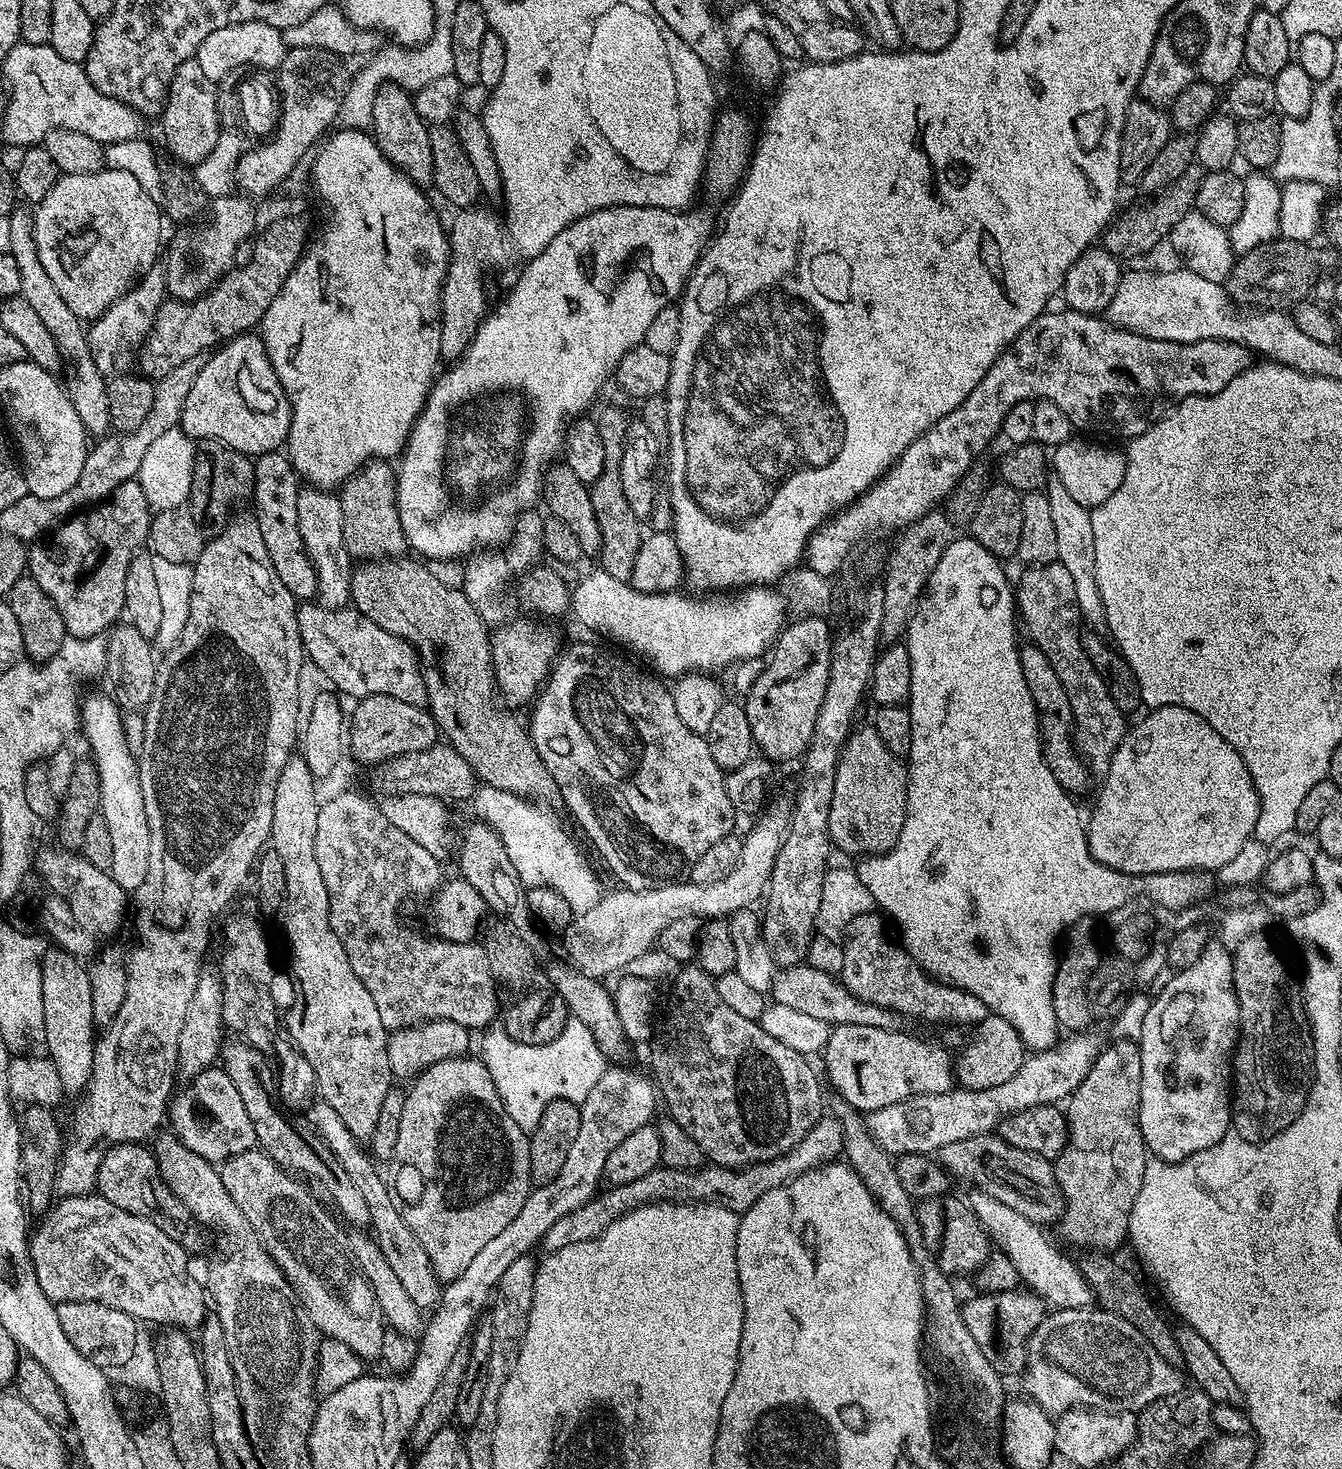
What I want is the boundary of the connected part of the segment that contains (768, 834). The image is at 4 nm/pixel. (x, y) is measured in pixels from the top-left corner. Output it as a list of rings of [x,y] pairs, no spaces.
[[[776,804],[770,808],[748,833],[743,833],[740,864],[734,866],[726,878],[713,884],[673,882],[646,890],[621,887],[620,892],[601,895],[594,906],[579,913],[562,933],[567,959],[587,976],[597,975],[596,964],[600,968],[627,969],[640,960],[659,941],[662,930],[678,918],[730,918],[738,910],[752,908],[755,900],[759,901],[765,895],[780,844],[788,831],[789,805]]]

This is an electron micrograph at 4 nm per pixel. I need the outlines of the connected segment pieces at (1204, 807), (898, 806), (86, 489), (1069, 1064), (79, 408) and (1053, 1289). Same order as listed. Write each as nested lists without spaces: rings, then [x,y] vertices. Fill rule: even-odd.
[[[1167,704],[1161,708],[1151,709],[1136,725],[1129,727],[1124,733],[1124,740],[1118,746],[1118,750],[1112,756],[1112,761],[1107,772],[1103,773],[1104,785],[1100,788],[1100,797],[1096,800],[1096,809],[1092,812],[1092,817],[1086,820],[1086,835],[1088,838],[1088,849],[1090,854],[1106,867],[1114,869],[1115,872],[1124,872],[1127,875],[1136,877],[1144,875],[1154,875],[1159,872],[1191,872],[1199,870],[1201,873],[1212,874],[1220,868],[1226,866],[1228,862],[1237,857],[1243,844],[1253,839],[1258,822],[1260,798],[1256,792],[1250,770],[1246,766],[1244,759],[1214,730],[1205,722],[1197,712],[1192,712],[1188,708]]]
[[[875,727],[859,728],[845,740],[836,762],[828,836],[839,851],[867,858],[889,852],[902,834],[908,813],[908,770],[901,757],[886,750]]]
[[[194,359],[190,362],[182,362],[182,366],[174,366],[174,370],[170,370],[170,374],[159,377],[155,381],[156,393],[154,394],[153,409],[150,410],[144,424],[132,432],[105,435],[91,445],[78,482],[74,482],[74,486],[70,486],[70,490],[58,494],[56,512],[60,510],[71,518],[89,506],[107,501],[118,485],[138,476],[139,466],[142,464],[142,458],[145,457],[150,444],[165,432],[175,429],[179,425],[180,415],[186,406],[186,394],[190,394],[190,386],[194,386],[194,378],[198,378],[201,365],[199,359]]]
[[[1072,1034],[1067,1037],[1069,1040],[1061,1039],[1044,1052],[1032,1052],[1018,1070],[1018,1074],[1014,1078],[1010,1078],[1010,1082],[1002,1082],[1002,1086],[987,1088],[985,1092],[982,1090],[973,1092],[953,1090],[942,1094],[924,1094],[911,1096],[908,1100],[887,1104],[881,1108],[873,1108],[866,1116],[868,1130],[889,1154],[906,1152],[934,1154],[950,1142],[962,1142],[962,1138],[991,1133],[1003,1117],[1010,1116],[1015,1112],[1021,1112],[1039,1104],[1059,1105],[1061,1102],[1067,1101],[1072,1091],[1087,1078],[1088,1071],[1092,1069],[1092,1063],[1096,1061],[1098,1043],[1096,1044],[1094,1037],[1088,1035]]]
[[[21,210],[13,211],[8,224],[8,244],[10,254],[14,262],[18,262],[18,274],[22,274],[22,286],[20,296],[34,306],[38,318],[46,322],[48,332],[56,339],[56,343],[65,357],[73,356],[76,360],[84,360],[80,364],[80,370],[76,379],[67,381],[66,391],[74,410],[78,412],[78,418],[82,420],[85,431],[93,437],[100,438],[110,428],[110,406],[107,404],[106,380],[102,373],[96,369],[96,365],[89,359],[88,342],[86,339],[86,328],[79,316],[62,302],[62,296],[58,290],[54,290],[54,282],[50,282],[50,274],[42,266],[36,249],[36,237],[34,235],[34,220]]]
[[[979,1190],[969,1191],[966,1203],[972,1213],[980,1220],[980,1225],[998,1247],[1004,1251],[1006,1259],[1012,1263],[1012,1268],[1025,1280],[1027,1287],[1035,1292],[1041,1300],[1047,1302],[1053,1309],[1085,1307],[1084,1295],[1089,1295],[1090,1289],[1084,1275],[1079,1272],[1079,1265],[1068,1256],[1056,1252],[1056,1248],[1044,1237],[1045,1229],[1034,1223],[1030,1218],[1018,1214],[1006,1202],[998,1202],[990,1194]]]

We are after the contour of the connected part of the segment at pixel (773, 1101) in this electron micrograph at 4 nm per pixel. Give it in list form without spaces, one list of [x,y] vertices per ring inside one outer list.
[[[695,963],[677,967],[670,983],[672,997],[664,1017],[662,1012],[655,1025],[650,1047],[655,1079],[663,1103],[665,1100],[672,1107],[671,1115],[690,1126],[692,1137],[712,1162],[740,1166],[745,1162],[775,1160],[783,1152],[790,1151],[800,1141],[804,1119],[809,1116],[809,1121],[815,1122],[822,1115],[820,1084],[816,1081],[815,1070],[808,1065],[809,1057],[778,1042],[763,1023],[742,1018],[742,1014],[726,1006],[718,994],[715,979]]]

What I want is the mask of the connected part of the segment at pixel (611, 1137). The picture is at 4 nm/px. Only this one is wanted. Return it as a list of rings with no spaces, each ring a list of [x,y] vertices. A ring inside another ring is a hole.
[[[605,1067],[602,1078],[592,1087],[590,1094],[586,1094],[580,1105],[578,1138],[574,1138],[574,1146],[570,1146],[570,1154],[566,1154],[566,1162],[558,1173],[558,1178],[554,1178],[554,1182],[549,1184],[533,1187],[522,1210],[518,1210],[514,1222],[510,1222],[510,1226],[506,1226],[506,1230],[502,1230],[495,1238],[490,1238],[490,1242],[486,1242],[486,1246],[478,1250],[477,1256],[470,1261],[470,1266],[466,1266],[466,1270],[462,1270],[458,1278],[443,1285],[440,1302],[434,1312],[436,1317],[423,1325],[422,1339],[416,1349],[412,1367],[403,1379],[392,1380],[394,1398],[390,1410],[396,1433],[405,1431],[404,1420],[415,1421],[420,1408],[426,1406],[426,1398],[430,1398],[434,1386],[442,1382],[442,1370],[450,1366],[450,1358],[454,1358],[454,1354],[469,1337],[477,1319],[475,1316],[483,1308],[485,1311],[489,1307],[496,1284],[502,1274],[506,1274],[506,1266],[525,1257],[522,1255],[539,1243],[550,1226],[558,1222],[558,1218],[570,1214],[570,1210],[578,1210],[578,1206],[597,1195],[604,1179],[606,1158],[610,1158],[610,1153],[625,1138],[630,1138],[634,1130],[653,1123],[656,1100],[658,1104],[658,1088],[649,1080],[632,1068]]]

